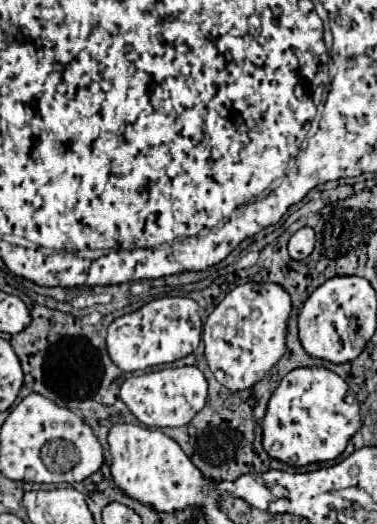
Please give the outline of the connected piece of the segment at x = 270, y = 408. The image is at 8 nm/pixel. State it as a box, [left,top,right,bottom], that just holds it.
[261,366,359,466]

